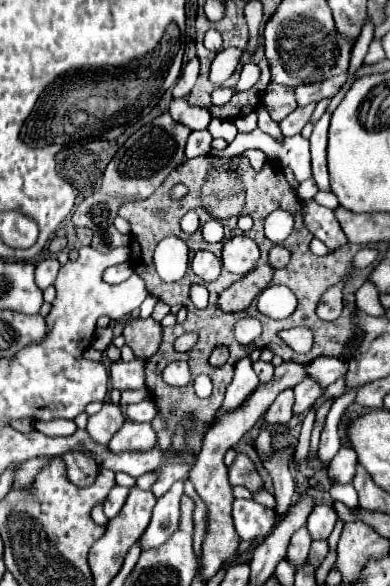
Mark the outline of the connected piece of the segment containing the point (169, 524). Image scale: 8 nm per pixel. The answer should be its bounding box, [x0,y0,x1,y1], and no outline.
[141,480,183,550]

